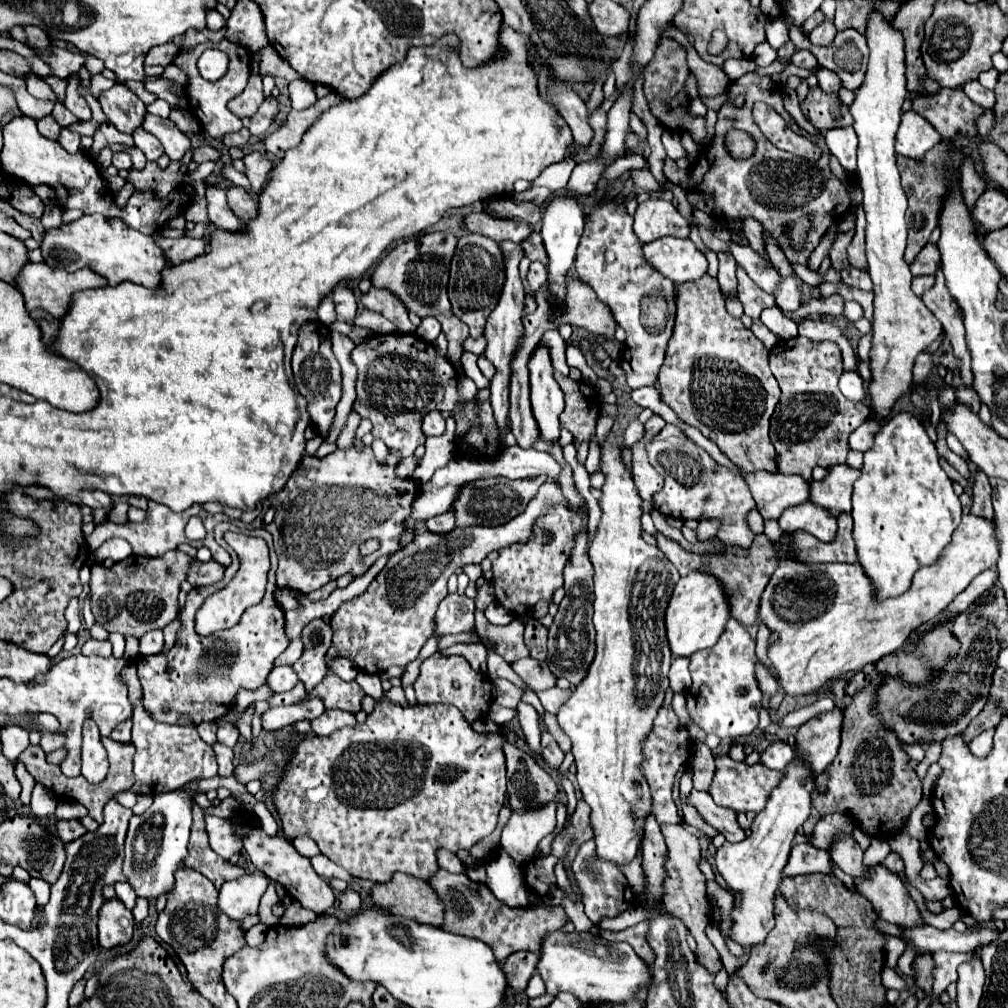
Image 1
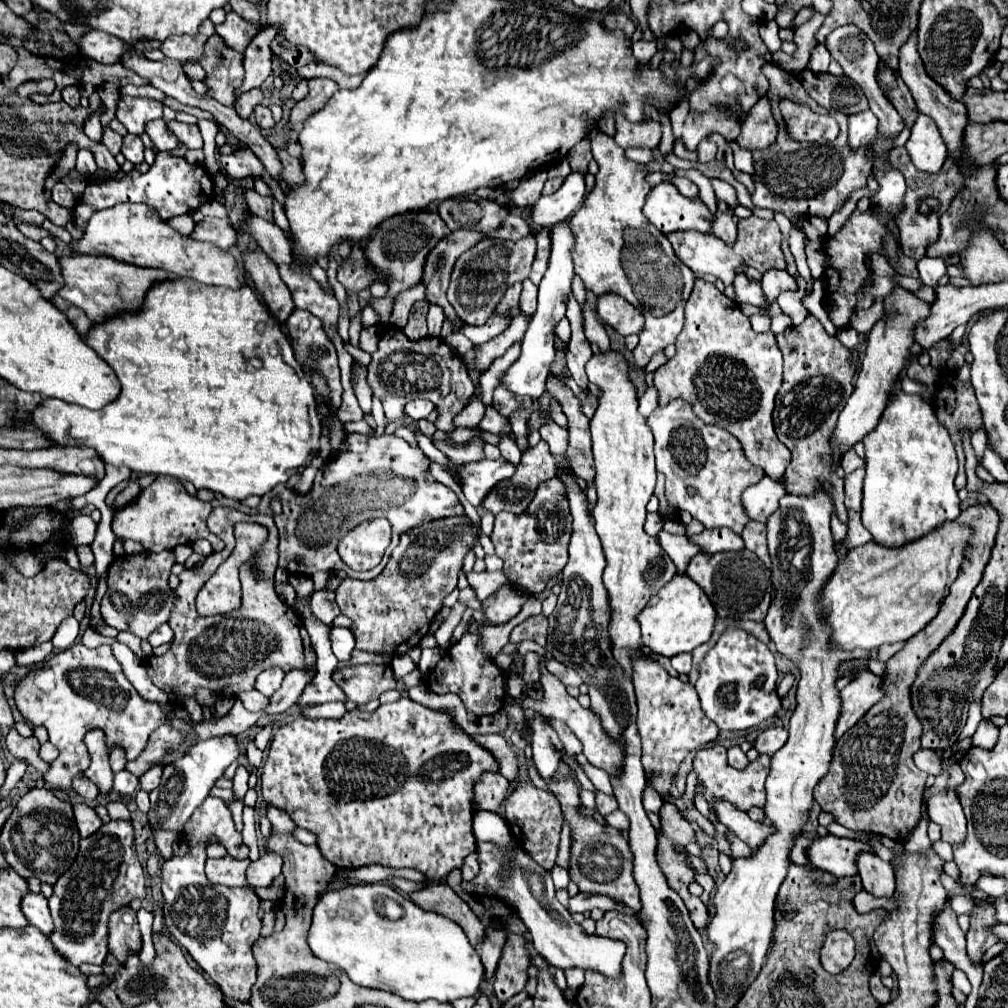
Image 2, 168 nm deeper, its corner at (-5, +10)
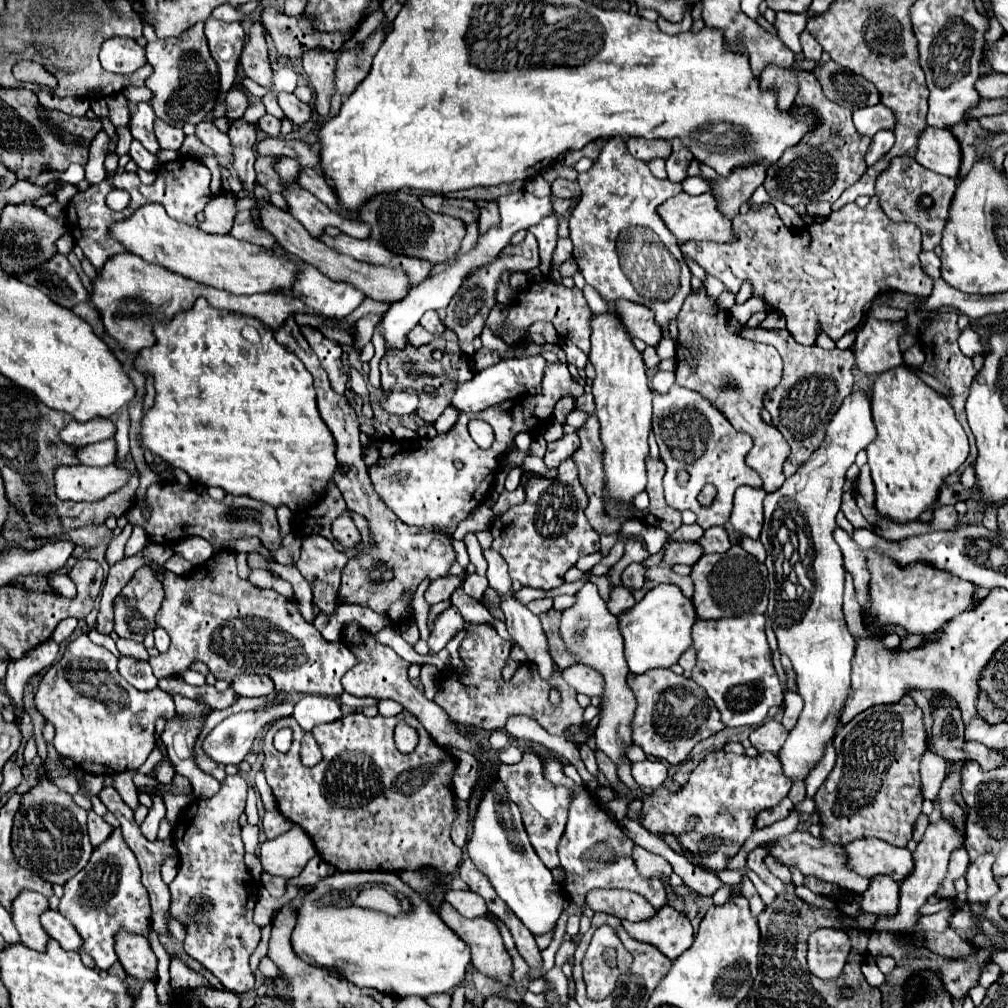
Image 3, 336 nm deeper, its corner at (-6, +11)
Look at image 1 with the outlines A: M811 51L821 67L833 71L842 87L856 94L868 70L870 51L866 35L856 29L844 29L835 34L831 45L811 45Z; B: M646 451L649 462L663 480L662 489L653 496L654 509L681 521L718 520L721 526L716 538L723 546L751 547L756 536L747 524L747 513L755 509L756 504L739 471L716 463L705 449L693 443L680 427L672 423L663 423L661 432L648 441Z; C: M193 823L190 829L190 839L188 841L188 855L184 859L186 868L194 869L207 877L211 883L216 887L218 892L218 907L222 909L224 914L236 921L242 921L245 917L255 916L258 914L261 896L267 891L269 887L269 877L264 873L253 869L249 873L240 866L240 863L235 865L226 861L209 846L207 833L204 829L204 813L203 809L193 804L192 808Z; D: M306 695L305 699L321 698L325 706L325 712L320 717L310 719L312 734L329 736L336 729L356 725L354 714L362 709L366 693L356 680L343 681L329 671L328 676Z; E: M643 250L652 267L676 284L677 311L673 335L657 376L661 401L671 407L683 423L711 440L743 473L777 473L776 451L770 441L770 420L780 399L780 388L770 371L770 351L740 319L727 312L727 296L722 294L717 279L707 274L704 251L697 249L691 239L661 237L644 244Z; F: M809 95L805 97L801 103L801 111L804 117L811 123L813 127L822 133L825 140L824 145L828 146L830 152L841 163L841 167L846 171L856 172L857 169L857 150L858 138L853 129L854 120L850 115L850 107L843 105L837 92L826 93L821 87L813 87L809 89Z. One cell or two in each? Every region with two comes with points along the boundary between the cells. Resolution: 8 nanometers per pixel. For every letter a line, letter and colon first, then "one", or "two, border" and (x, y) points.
A: one
B: one
C: two, border (246, 874), (227, 880), (219, 890)
D: two, border (325, 708), (337, 708), (354, 713)
E: two, border (706, 274), (694, 280), (676, 284)
F: two, border (852, 126), (831, 128), (822, 134)

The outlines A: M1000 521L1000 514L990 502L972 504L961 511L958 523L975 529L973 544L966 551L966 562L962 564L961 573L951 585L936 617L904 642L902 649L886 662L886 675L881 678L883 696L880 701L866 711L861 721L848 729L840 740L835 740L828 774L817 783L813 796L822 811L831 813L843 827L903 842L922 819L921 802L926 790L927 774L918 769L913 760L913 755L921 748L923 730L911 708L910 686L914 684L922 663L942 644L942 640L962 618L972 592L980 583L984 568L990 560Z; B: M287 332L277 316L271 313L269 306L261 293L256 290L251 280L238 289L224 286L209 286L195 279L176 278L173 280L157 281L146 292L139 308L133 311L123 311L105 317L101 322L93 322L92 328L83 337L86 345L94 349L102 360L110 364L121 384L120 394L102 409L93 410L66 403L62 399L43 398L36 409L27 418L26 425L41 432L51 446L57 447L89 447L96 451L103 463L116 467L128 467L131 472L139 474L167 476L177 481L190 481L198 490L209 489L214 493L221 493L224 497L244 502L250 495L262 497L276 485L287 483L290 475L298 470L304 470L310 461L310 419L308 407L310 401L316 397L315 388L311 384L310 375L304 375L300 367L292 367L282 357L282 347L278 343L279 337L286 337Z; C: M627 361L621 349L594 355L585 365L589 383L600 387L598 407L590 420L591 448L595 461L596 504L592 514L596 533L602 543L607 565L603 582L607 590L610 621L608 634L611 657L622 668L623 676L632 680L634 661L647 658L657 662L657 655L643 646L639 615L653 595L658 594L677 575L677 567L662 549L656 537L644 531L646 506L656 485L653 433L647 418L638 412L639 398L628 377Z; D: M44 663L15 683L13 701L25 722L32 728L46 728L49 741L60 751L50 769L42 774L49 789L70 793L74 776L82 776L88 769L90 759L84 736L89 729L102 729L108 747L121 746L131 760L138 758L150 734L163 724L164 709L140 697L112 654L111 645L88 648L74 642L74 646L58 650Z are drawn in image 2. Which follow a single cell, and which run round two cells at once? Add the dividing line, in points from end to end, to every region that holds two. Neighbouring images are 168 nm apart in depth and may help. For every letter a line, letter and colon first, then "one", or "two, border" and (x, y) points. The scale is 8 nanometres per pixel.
A: one
B: one
C: one
D: one

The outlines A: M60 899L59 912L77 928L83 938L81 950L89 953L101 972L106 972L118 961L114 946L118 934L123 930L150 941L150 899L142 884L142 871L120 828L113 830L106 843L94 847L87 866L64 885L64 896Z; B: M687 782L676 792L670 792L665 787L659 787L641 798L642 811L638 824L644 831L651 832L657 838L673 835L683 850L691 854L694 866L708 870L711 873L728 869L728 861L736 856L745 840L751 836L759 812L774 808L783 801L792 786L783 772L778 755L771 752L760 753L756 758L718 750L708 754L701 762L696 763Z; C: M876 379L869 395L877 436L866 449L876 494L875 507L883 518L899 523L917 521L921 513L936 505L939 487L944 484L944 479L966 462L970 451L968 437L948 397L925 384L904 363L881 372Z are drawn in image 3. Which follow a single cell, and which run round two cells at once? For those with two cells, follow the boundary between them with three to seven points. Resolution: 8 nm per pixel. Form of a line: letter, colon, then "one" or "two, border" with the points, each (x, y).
A: one
B: one
C: one

